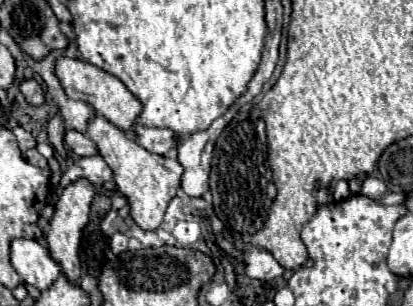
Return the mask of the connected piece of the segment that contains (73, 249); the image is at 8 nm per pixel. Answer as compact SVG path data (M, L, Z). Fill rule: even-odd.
M77 180L69 184L63 190L59 202L55 204L55 214L49 220L49 228L45 232L47 250L71 284L77 284L81 274L79 272L79 242L81 242L81 230L87 226L87 220L89 220L89 206L93 202L93 196L95 196L95 188L87 180Z

